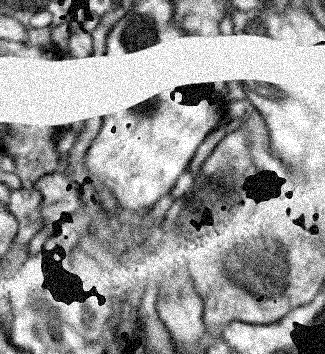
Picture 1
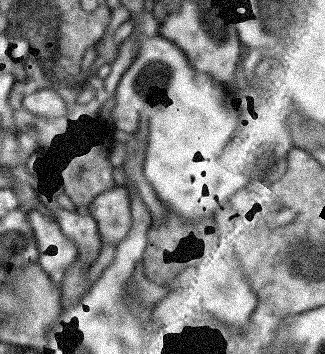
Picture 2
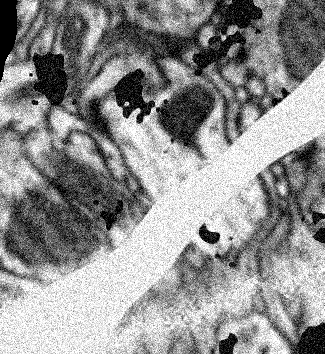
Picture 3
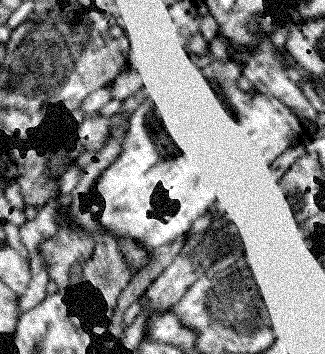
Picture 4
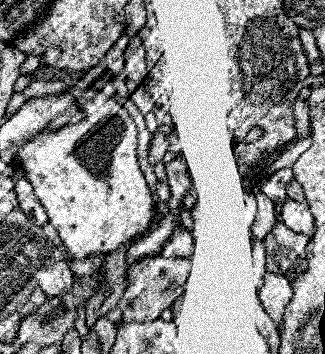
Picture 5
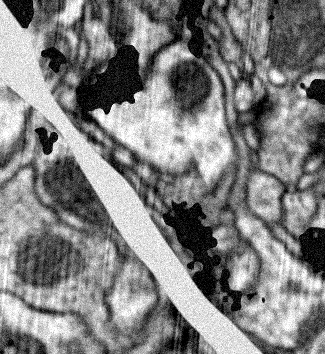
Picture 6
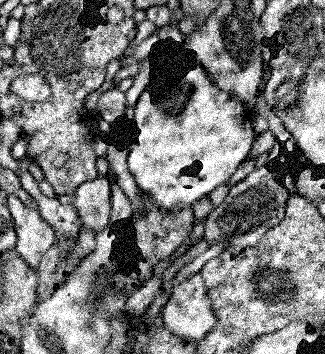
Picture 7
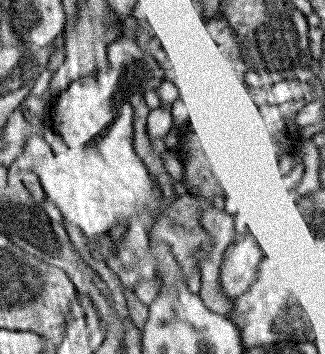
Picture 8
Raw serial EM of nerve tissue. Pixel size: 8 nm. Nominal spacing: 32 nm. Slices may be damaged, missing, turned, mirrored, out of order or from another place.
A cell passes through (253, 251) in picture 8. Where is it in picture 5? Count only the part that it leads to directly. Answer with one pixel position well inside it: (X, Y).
(277, 291)

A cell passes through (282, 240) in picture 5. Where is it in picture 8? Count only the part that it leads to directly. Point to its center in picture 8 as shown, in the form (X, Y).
(319, 211)

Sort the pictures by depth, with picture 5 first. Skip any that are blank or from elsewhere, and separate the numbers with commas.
5, 3, 4, 8, 1, 6, 2, 7

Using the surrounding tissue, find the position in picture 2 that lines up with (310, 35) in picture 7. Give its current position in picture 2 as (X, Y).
(285, 11)

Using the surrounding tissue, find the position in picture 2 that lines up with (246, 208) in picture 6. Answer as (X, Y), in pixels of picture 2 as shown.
(133, 229)

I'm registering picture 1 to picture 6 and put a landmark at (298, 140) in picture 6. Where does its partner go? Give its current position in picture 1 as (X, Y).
(17, 143)

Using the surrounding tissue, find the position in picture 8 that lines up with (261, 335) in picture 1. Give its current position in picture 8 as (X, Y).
(5, 339)

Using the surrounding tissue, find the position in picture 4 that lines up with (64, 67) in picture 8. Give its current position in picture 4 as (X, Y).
(290, 86)

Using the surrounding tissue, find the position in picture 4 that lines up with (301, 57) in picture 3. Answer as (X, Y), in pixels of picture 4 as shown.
(56, 65)

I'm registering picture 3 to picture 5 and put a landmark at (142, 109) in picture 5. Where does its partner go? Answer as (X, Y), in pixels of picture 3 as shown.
(231, 84)

